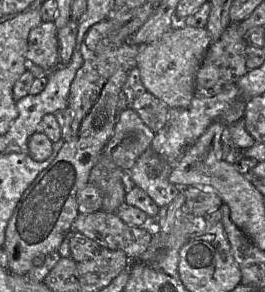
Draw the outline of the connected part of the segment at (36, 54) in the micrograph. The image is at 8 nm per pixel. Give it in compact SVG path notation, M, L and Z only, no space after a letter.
M42 21L28 36L27 64L40 66L50 72L59 65L59 41L53 21Z

